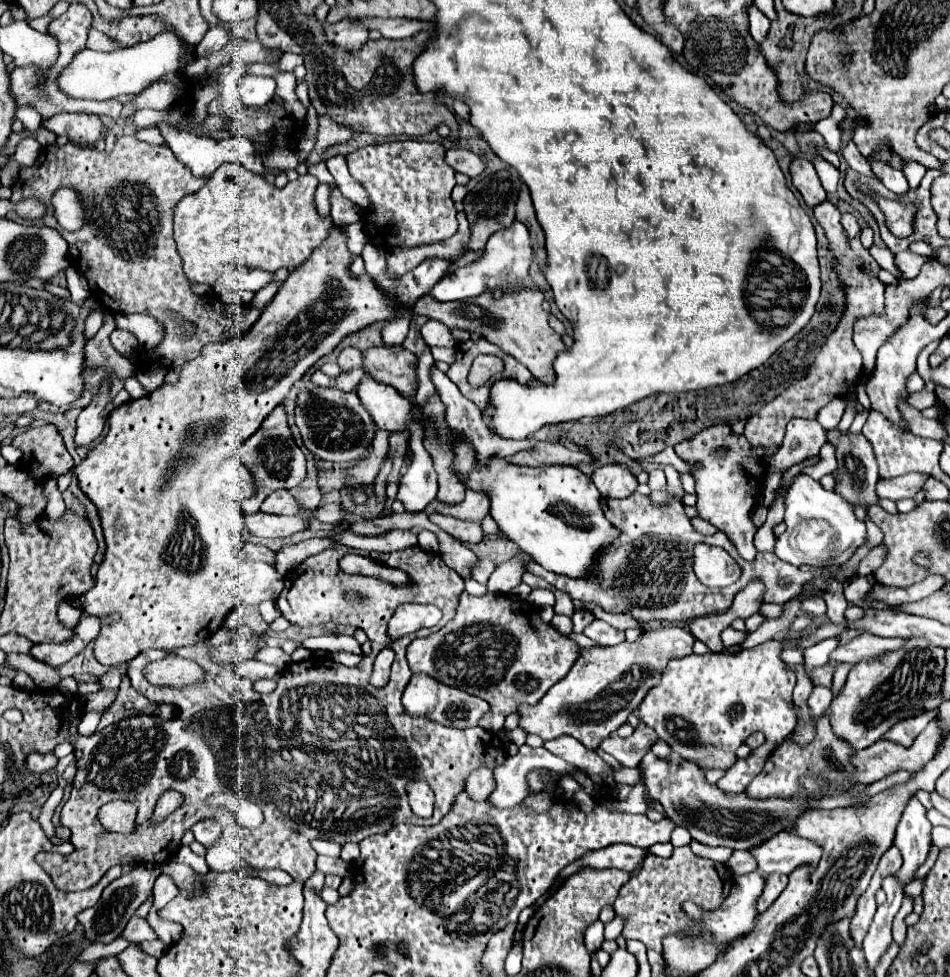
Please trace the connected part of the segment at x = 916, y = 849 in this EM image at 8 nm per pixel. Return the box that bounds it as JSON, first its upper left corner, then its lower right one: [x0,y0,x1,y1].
[895,797,931,885]

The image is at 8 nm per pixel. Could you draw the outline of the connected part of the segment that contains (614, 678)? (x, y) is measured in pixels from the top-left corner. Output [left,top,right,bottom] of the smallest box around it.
[519,627,695,749]

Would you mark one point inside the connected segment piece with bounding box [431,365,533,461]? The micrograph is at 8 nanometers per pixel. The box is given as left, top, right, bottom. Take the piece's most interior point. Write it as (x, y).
(463, 416)

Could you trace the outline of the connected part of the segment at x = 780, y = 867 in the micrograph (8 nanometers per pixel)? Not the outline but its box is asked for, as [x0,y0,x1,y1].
[749,831,821,875]

